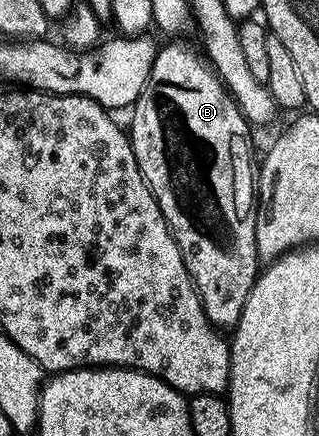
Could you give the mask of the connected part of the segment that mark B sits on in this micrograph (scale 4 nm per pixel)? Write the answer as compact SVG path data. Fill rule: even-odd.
M171 40L171 45L162 45L159 48L156 59L152 63L152 71L148 75L148 83L144 83L144 91L134 101L132 112L129 114L130 125L128 124L128 136L132 143L132 151L136 155L136 163L168 223L170 233L176 239L180 247L180 255L184 259L184 267L192 279L194 289L198 293L198 298L202 301L202 306L206 312L207 319L211 325L222 331L233 330L238 324L240 315L244 311L244 303L252 291L254 282L258 280L260 272L260 258L256 251L256 227L254 226L254 215L256 212L256 169L252 164L250 166L250 131L251 126L243 117L237 102L227 92L219 77L209 64L200 56L197 48L189 49L186 45L181 45L180 40Z

